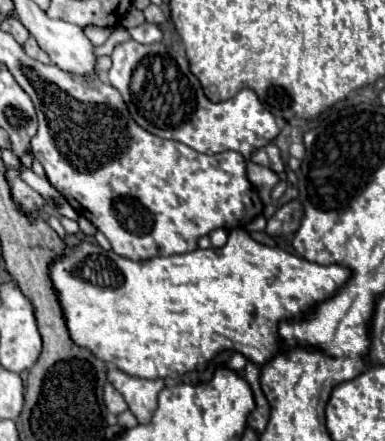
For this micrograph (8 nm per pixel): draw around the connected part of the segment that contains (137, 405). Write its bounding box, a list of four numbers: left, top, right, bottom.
[108,366,166,424]

